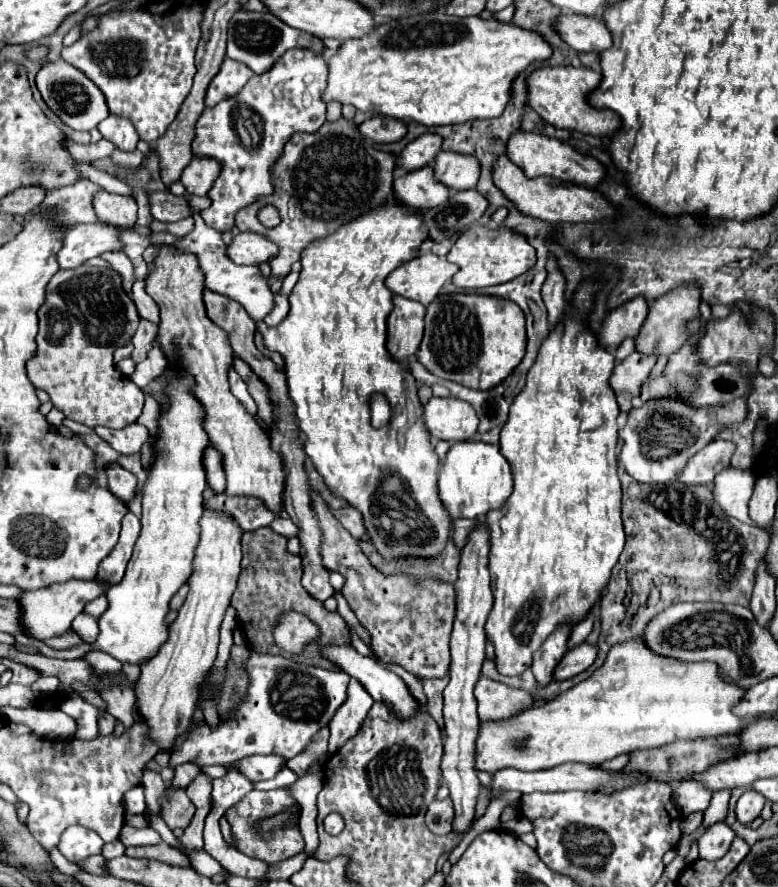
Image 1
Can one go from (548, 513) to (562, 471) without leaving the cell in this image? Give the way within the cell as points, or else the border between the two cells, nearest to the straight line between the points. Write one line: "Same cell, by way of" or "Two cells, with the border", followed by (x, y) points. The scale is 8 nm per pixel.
Same cell, by way of (555, 492)

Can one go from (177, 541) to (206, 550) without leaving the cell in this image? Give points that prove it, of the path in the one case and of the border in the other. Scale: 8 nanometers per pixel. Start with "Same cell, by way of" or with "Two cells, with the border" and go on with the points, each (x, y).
Two cells, with the border (186, 584), (188, 578), (192, 575), (192, 564), (193, 559), (195, 558), (195, 549), (199, 542), (199, 519), (202, 517), (202, 512), (204, 508)

